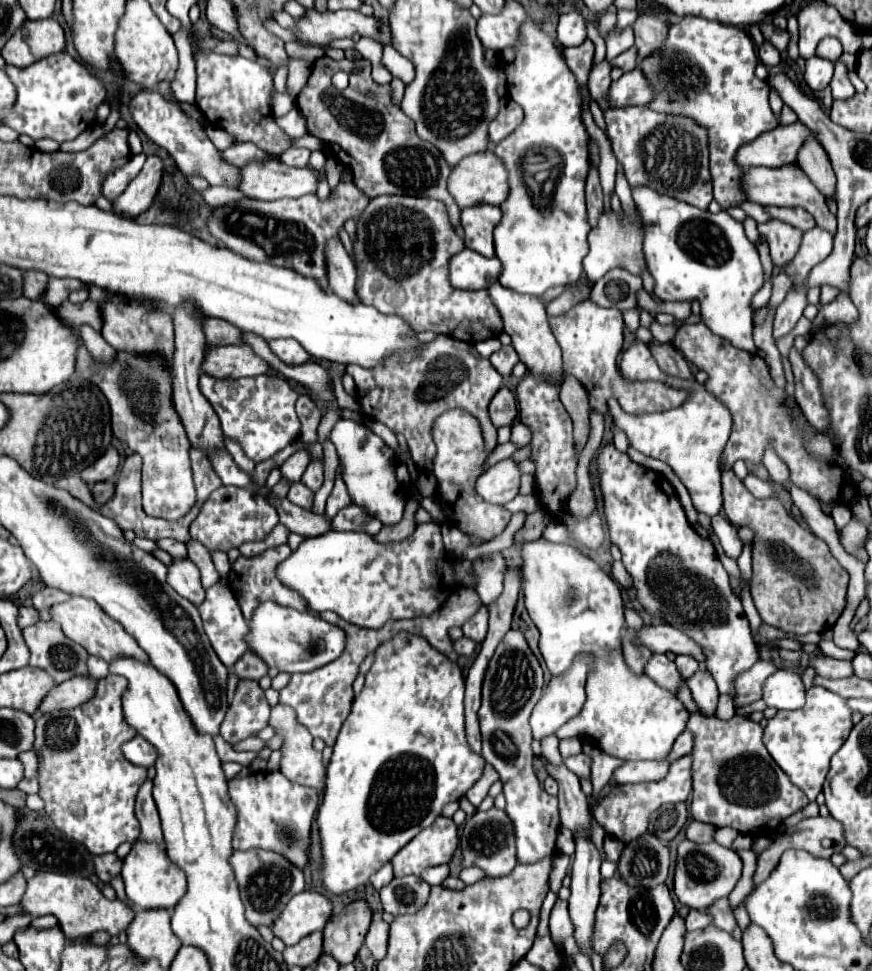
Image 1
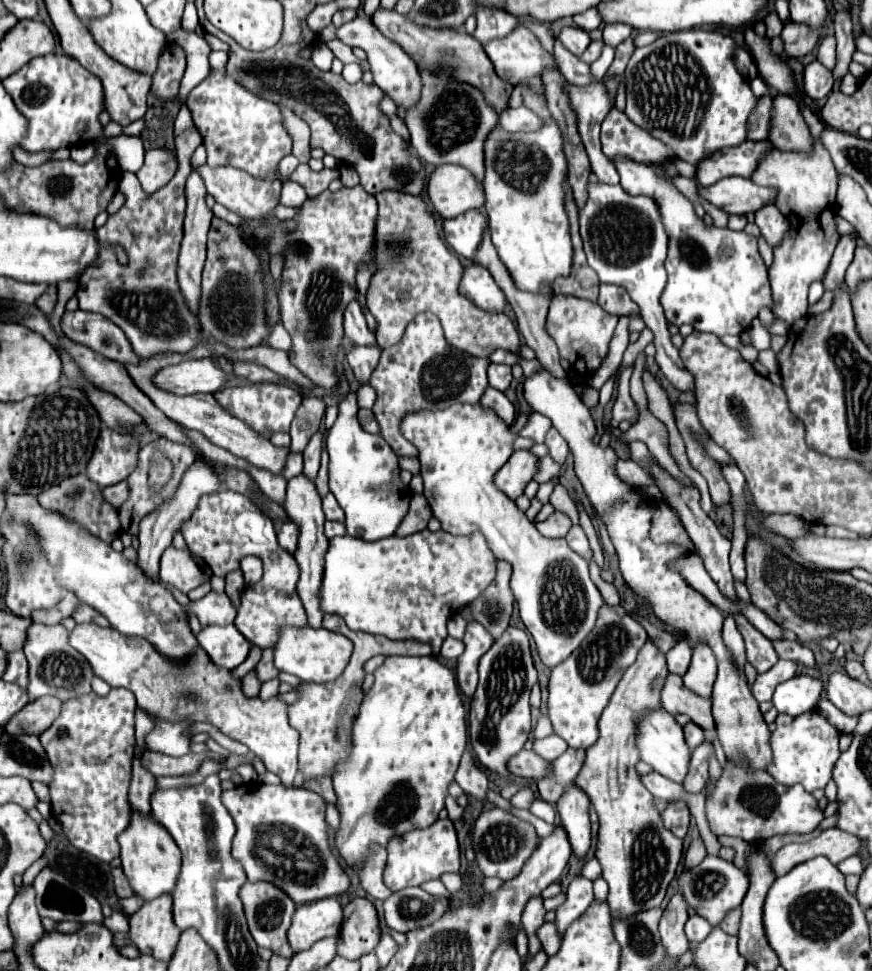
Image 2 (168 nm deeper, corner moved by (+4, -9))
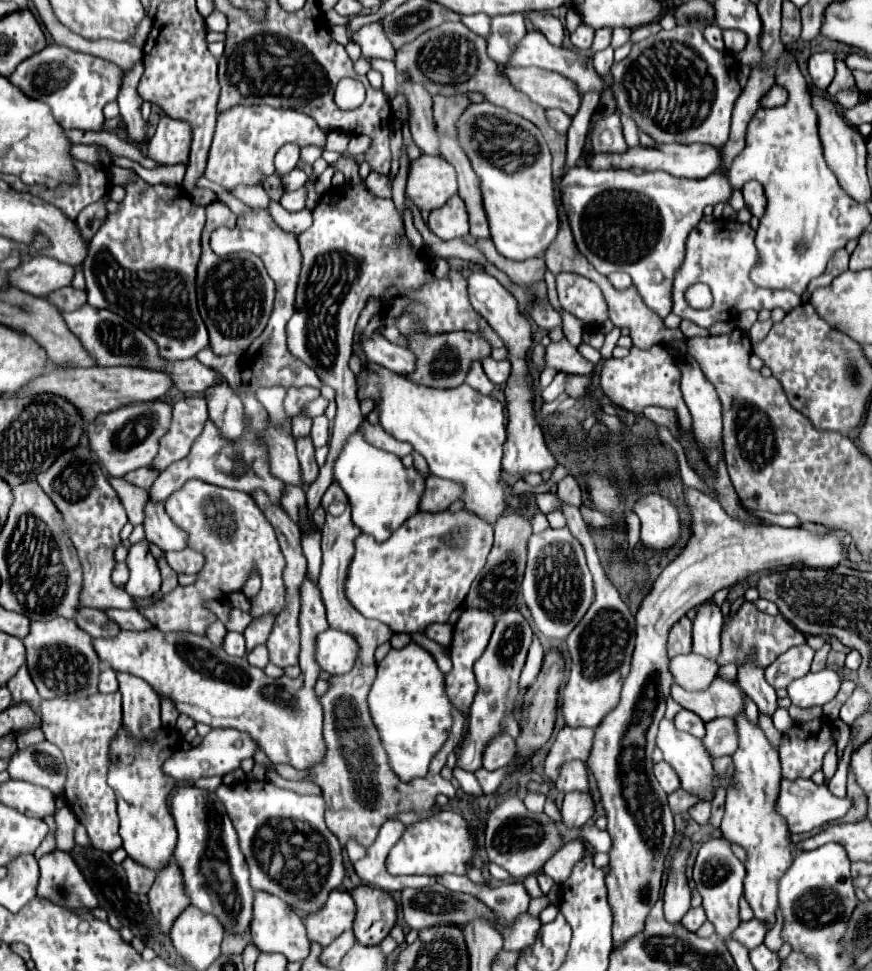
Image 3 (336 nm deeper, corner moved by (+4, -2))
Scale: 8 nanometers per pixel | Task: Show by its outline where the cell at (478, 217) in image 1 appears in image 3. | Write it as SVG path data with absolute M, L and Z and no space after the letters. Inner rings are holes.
M453 196L443 208L437 208L429 214L427 224L441 240L465 238L469 234L469 212L465 202L459 196Z

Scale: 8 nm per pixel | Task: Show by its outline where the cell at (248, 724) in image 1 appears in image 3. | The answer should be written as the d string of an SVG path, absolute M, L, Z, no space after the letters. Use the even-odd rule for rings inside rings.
M257 646L249 656L247 656L249 664L251 666L257 666L257 668L265 668L267 666L267 648L265 646Z

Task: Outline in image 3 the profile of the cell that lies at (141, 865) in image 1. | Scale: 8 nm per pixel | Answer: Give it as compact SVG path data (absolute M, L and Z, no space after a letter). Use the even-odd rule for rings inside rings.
M161 728L159 736L151 740L151 744L131 744L131 736L119 730L119 736L111 742L111 752L115 764L109 772L109 786L117 796L117 814L121 820L119 836L123 838L123 848L131 860L137 864L159 872L167 864L171 864L173 850L177 844L177 830L171 820L171 812L167 808L167 796L175 788L175 780L163 776L161 764L179 748L181 736L175 728Z

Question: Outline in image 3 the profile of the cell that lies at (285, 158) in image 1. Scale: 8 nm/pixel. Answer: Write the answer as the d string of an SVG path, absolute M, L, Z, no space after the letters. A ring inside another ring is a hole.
M285 144L275 154L275 168L281 176L285 176L297 166L297 160L299 160L299 146L297 144Z

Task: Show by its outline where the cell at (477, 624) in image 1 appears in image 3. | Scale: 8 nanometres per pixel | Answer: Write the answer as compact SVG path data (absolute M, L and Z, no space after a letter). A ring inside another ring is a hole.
M465 610L459 618L459 622L455 624L455 634L453 634L453 642L451 642L451 660L453 660L453 668L451 672L445 676L445 684L447 684L447 694L451 696L451 702L455 704L457 710L467 714L467 708L471 706L471 700L475 696L475 676L473 676L473 664L475 660L483 654L483 650L487 648L487 640L491 638L495 620L493 616L487 616L487 612L479 612L479 610Z

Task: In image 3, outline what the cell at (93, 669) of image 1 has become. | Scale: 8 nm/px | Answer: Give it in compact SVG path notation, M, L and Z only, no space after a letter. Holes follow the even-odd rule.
M111 668L109 670L103 670L101 672L101 676L99 676L99 692L115 692L119 688L119 684L117 684L117 676L115 676L115 672L111 672Z

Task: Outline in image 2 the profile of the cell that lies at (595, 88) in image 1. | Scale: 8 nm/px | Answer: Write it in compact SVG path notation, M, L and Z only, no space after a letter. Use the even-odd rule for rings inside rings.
M555 39L555 47L553 47L553 57L555 63L561 71L561 75L573 83L573 85L589 85L593 81L591 73L589 73L589 65L583 63L579 57L571 55L571 51L567 51L557 39Z

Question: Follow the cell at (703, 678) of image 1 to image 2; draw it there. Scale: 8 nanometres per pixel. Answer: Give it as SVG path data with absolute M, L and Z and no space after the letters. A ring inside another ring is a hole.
M699 643L693 647L691 667L683 675L687 689L695 691L701 697L709 697L713 691L713 683L717 677L717 659L707 643Z

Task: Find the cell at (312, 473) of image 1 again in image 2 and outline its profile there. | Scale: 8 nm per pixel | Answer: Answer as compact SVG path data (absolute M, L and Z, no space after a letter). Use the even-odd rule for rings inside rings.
M315 433L305 451L303 451L303 459L305 459L305 467L303 467L303 473L309 477L309 479L315 479L317 477L317 471L319 471L319 457L321 457L321 445L323 445L323 433Z

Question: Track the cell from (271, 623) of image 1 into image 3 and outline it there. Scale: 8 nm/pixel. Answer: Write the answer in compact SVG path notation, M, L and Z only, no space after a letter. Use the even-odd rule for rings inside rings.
M327 628L315 640L315 662L331 676L349 672L355 664L357 652L355 638L335 628Z

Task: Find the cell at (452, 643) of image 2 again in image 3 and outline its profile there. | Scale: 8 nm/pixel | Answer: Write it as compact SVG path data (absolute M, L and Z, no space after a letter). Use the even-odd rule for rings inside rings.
M443 622L443 624L431 624L431 628L427 628L427 636L435 642L439 642L441 646L449 646L453 640L453 626Z

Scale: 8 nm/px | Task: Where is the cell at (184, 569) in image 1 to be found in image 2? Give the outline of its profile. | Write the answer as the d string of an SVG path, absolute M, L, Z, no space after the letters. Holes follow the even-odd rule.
M169 545L161 555L159 577L161 577L163 583L175 585L183 593L189 593L191 589L195 589L201 583L211 579L207 573L203 573L195 565L195 561L193 561L193 557L187 549L177 549L173 545Z

